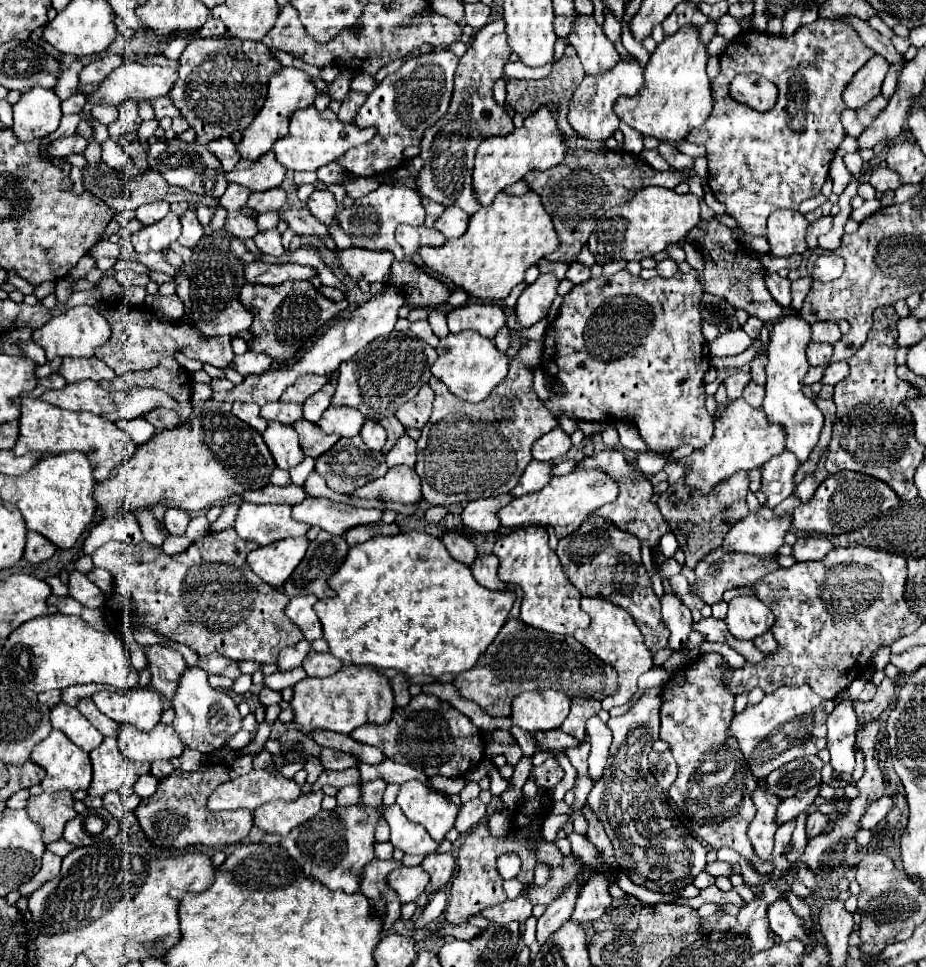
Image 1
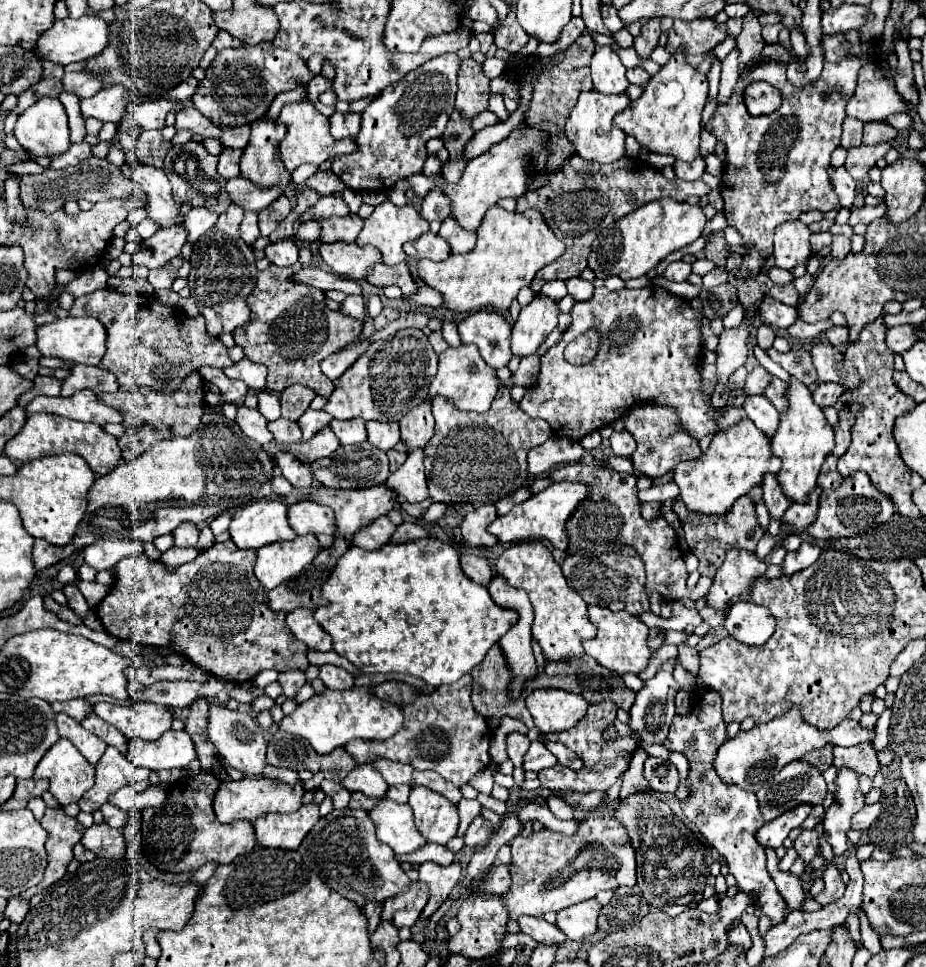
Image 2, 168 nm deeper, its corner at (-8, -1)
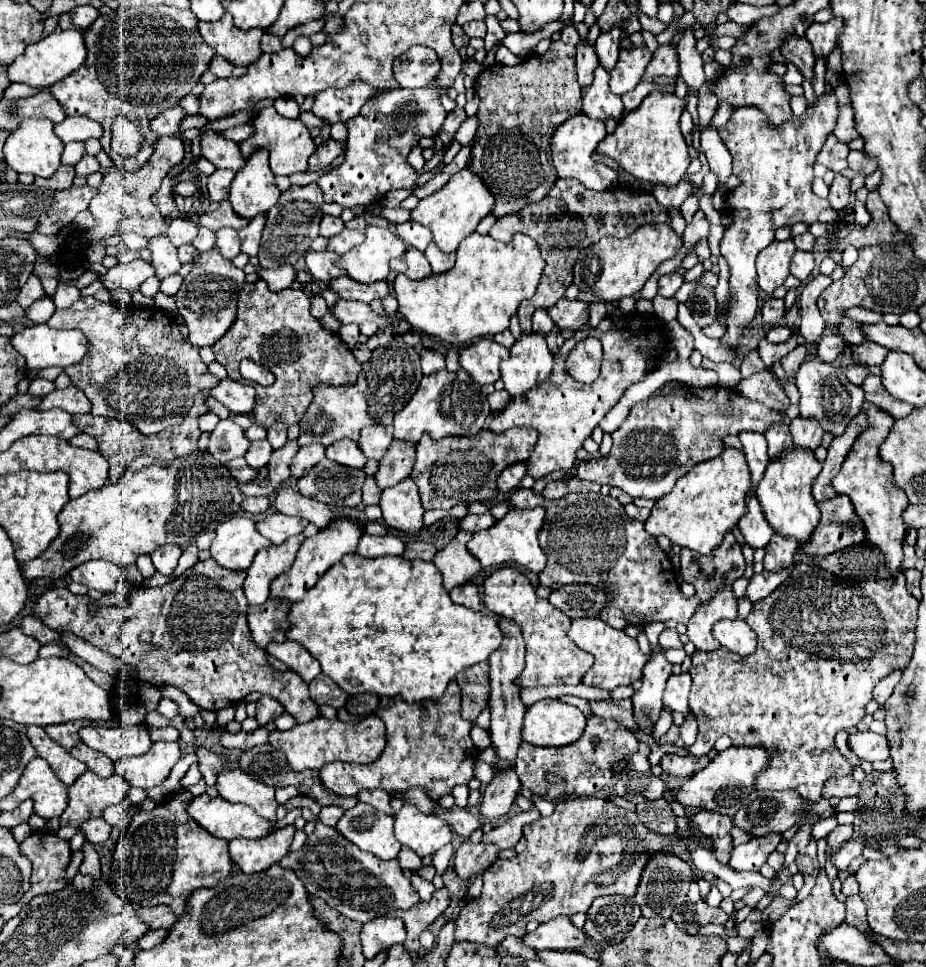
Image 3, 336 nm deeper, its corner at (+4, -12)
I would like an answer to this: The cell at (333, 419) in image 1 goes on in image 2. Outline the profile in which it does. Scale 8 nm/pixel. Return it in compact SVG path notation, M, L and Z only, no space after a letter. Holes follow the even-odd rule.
M353 418L347 422L331 422L331 430L337 434L341 444L361 444L367 440L367 430L363 418Z

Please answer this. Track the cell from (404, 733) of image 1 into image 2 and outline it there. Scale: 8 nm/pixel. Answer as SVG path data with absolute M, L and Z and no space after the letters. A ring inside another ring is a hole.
M465 674L453 684L439 686L435 692L427 696L419 696L419 700L411 706L403 706L405 722L393 738L383 742L347 742L345 750L357 760L357 764L367 764L375 756L383 756L393 762L411 764L415 770L435 770L447 782L455 786L463 786L471 780L473 774L487 768L491 764L489 742L491 728L481 714L475 714L471 706L471 676Z

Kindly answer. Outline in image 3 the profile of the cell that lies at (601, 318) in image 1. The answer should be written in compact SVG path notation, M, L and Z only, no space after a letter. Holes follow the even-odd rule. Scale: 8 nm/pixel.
M635 313L633 317L627 315L627 329L615 329L611 319L605 317L597 329L581 329L571 339L563 343L559 353L555 355L553 375L549 381L541 383L537 389L519 395L509 401L509 405L497 413L491 423L489 431L493 433L505 433L507 429L515 425L531 425L539 431L539 441L527 459L527 475L533 479L541 479L547 473L553 471L569 471L575 465L575 453L583 447L585 439L593 433L593 429L599 425L599 421L607 415L607 411L623 397L625 389L637 381L643 379L651 371L655 363L659 363L667 351L667 331L661 323L649 323L647 327L647 315ZM597 337L603 345L603 367L597 381L591 385L575 381L567 369L565 359L567 353L577 345L577 341Z

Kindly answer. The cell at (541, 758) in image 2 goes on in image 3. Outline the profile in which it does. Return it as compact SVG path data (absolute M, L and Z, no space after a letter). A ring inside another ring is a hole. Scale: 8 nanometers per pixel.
M513 771L495 775L483 791L479 813L485 819L505 817L511 811L511 805L515 801L519 787L521 787L521 781L519 781L517 773L513 773Z

